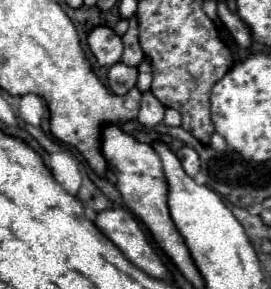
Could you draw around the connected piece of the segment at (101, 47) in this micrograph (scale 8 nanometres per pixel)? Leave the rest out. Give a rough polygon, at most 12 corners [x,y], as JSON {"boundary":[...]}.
{"boundary":[[96,27],[88,35],[90,51],[106,67],[118,63],[122,37],[110,27]]}

